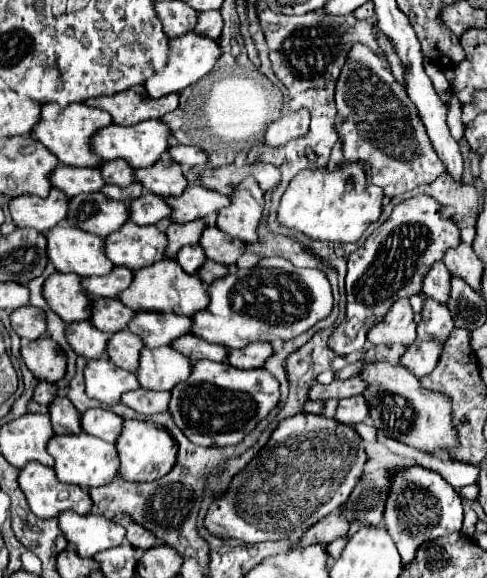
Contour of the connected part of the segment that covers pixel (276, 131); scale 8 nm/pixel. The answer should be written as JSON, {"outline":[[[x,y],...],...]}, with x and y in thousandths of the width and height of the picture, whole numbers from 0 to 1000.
{"outline":[[[620,189],[608,196],[579,199],[563,213],[550,216],[550,223],[542,230],[542,251],[579,254],[600,240],[624,237],[632,227],[632,213],[637,213],[637,199],[632,199],[632,192],[620,192]]]}

